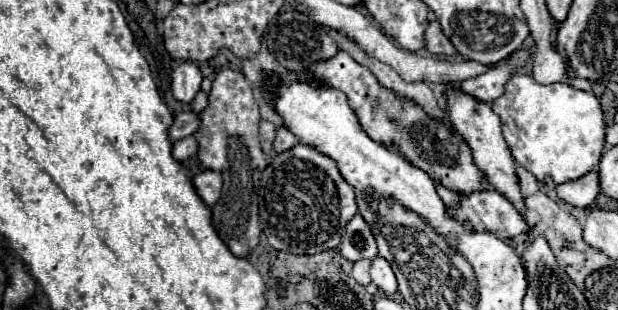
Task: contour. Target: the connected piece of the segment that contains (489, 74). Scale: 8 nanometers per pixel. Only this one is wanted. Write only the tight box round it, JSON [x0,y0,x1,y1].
[458,48,532,102]

